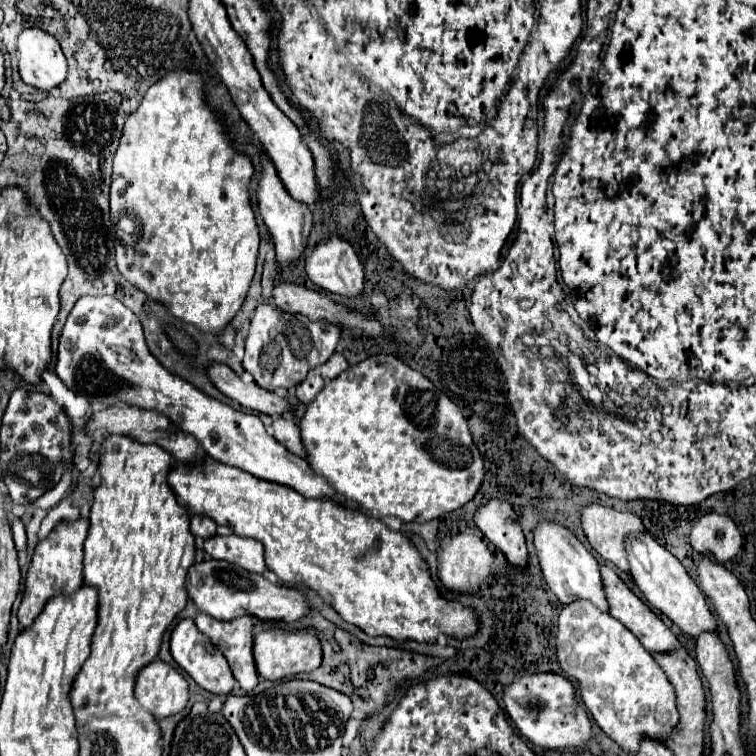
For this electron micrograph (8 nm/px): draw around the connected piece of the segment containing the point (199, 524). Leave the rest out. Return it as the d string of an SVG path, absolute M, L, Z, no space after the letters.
M195 513L191 517L191 531L197 535L197 537L213 537L215 535L215 521L211 517L201 517L201 513Z

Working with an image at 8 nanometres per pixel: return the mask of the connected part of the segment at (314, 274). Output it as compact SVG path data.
M333 235L319 243L305 261L307 277L323 291L357 297L363 291L363 265L353 247Z

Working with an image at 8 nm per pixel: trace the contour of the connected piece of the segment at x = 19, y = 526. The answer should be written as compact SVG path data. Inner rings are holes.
M19 518L12 519L12 535L13 540L18 551L23 551L27 546L27 537L25 527Z

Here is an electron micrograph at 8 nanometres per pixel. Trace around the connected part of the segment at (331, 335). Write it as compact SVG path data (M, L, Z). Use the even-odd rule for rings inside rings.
M265 303L255 309L253 323L245 339L243 369L251 373L255 383L265 387L267 391L297 387L305 379L309 369L323 365L335 353L339 337L341 331L335 325L323 321L313 323L303 315L281 313L281 309Z

